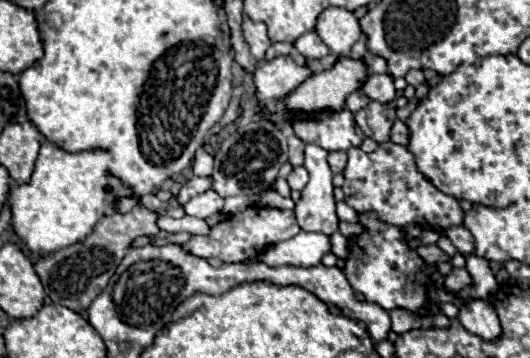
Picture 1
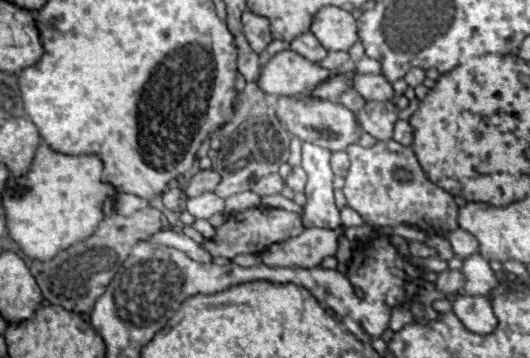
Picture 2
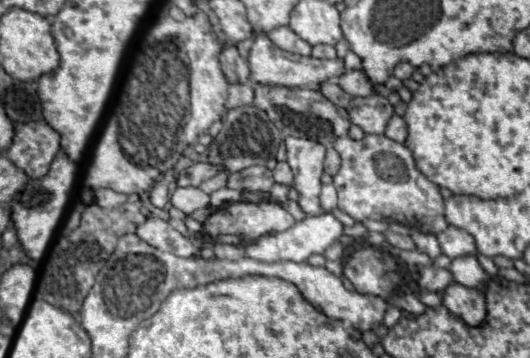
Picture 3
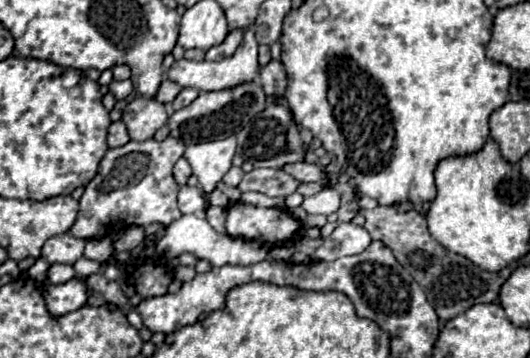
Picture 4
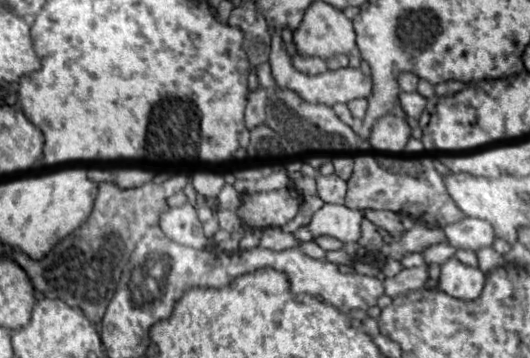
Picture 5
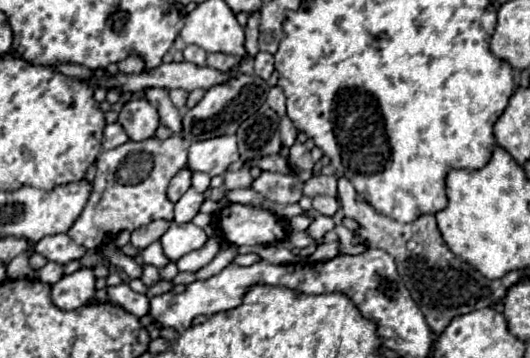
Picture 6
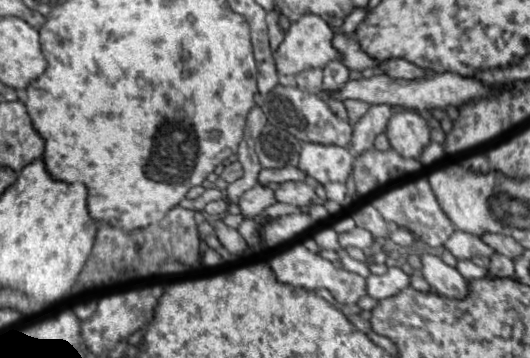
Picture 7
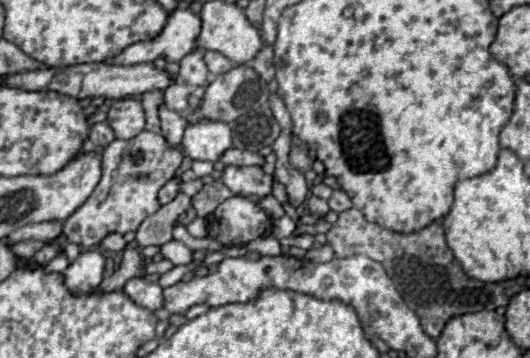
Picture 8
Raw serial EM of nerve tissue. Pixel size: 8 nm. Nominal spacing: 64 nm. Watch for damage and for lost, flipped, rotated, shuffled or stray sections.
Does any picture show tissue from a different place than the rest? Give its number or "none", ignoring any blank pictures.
none

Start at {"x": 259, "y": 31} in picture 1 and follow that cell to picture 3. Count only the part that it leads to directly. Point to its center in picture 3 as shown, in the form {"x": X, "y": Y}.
{"x": 231, "y": 11}

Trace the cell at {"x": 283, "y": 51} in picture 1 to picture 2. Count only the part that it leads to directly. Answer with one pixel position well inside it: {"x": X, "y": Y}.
{"x": 276, "y": 46}

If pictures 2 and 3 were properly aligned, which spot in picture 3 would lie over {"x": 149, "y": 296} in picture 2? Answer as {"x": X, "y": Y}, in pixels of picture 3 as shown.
{"x": 133, "y": 290}

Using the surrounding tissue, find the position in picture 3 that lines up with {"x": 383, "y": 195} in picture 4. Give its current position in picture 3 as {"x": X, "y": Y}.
{"x": 128, "y": 190}

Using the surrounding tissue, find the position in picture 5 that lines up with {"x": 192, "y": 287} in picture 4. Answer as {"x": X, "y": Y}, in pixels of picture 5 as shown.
{"x": 328, "y": 270}

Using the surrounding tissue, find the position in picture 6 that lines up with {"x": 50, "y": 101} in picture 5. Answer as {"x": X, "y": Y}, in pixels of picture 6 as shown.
{"x": 482, "y": 89}

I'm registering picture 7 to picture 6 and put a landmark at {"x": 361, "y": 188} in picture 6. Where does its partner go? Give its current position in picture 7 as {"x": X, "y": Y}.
{"x": 177, "y": 194}

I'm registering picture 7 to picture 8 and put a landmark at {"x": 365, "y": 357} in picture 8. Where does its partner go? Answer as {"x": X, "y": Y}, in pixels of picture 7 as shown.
{"x": 156, "y": 343}

